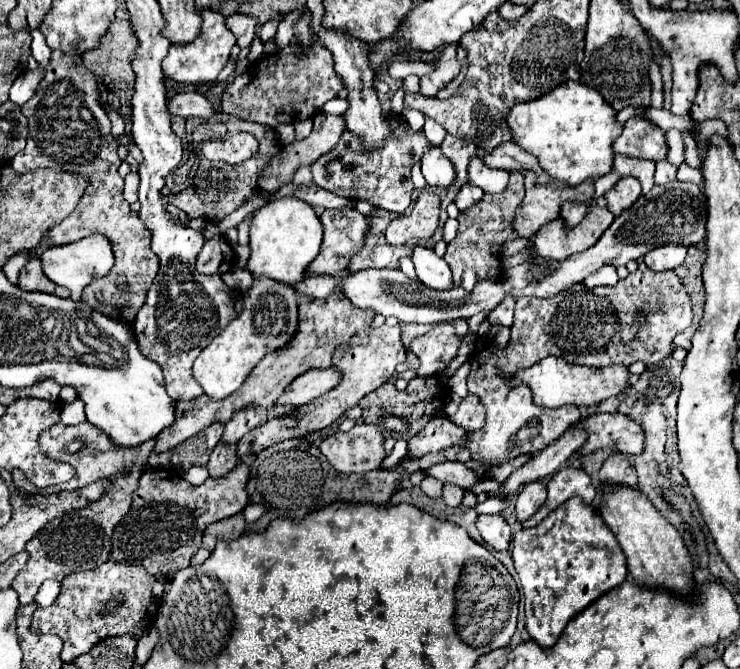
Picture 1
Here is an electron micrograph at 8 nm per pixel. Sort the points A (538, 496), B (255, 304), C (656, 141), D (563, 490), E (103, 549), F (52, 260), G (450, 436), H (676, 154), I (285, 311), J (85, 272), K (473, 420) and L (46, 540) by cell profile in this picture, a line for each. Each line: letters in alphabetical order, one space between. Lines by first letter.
A
B I
C
D
E L
F J
G
H
K

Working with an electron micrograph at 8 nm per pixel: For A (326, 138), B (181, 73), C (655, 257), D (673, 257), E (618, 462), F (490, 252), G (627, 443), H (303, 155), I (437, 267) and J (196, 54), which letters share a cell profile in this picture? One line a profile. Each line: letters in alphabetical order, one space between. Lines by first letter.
A H
B J
C D
E
F
G
I

